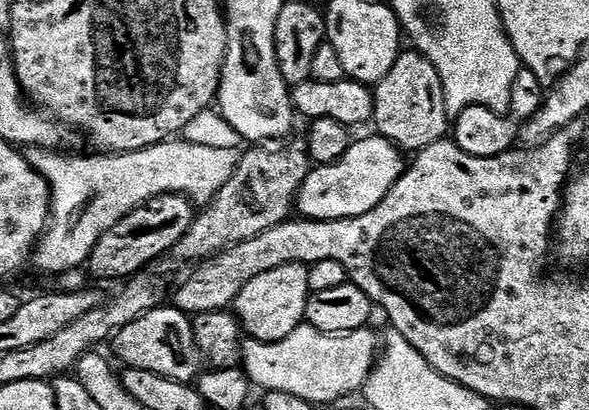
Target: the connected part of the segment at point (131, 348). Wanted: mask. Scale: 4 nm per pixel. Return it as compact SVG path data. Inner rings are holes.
M176 307L165 308L148 310L133 322L127 323L115 333L111 346L122 361L122 366L155 371L155 375L163 375L167 379L192 382L198 376L203 362L201 354L197 352L190 314Z

